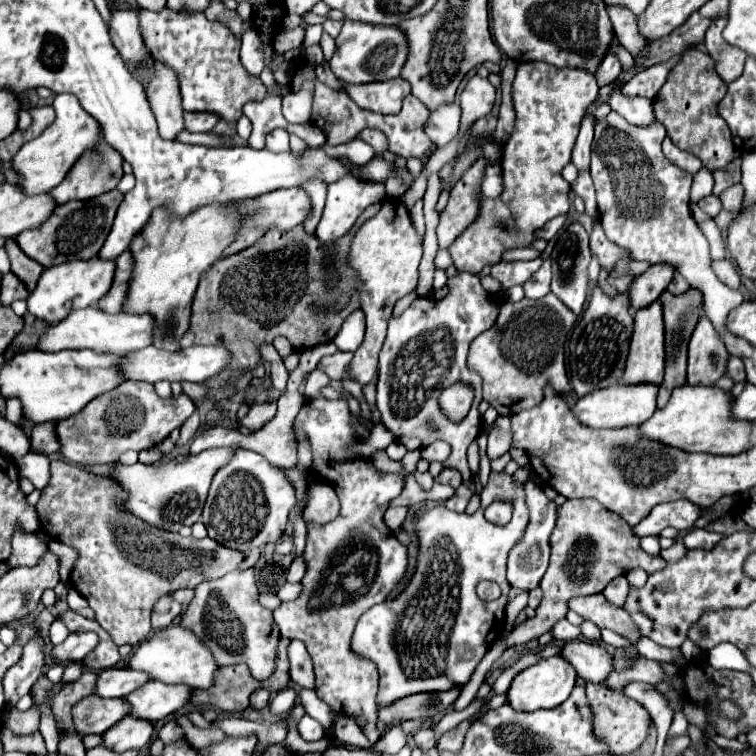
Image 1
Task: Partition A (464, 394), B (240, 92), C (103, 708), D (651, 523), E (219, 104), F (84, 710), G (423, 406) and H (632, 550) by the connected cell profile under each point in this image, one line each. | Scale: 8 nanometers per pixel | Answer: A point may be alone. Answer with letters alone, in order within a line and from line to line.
A
B E
C F
D
G
H

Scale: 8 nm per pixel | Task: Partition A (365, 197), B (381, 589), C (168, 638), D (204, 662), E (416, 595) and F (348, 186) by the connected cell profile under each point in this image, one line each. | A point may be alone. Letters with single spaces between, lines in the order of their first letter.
A F
B
C D
E

